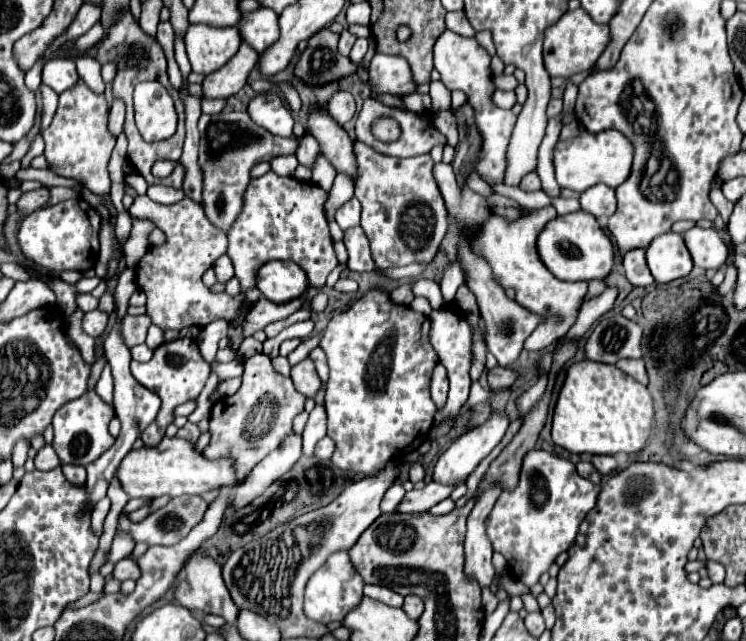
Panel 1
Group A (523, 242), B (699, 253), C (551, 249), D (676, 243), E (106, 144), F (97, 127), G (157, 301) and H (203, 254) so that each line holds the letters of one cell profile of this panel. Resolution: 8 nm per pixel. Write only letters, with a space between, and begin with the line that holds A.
A
B
C
D
E F
G H

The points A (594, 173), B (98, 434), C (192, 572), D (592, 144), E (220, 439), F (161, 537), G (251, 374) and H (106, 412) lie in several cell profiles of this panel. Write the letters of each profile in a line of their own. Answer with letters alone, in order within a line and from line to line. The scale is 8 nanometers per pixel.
A D
B H
C
E G
F

